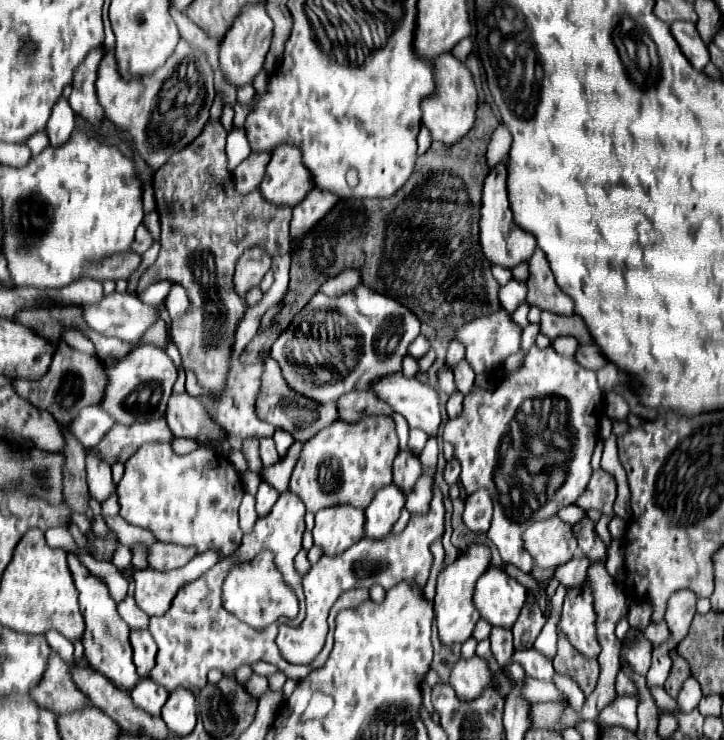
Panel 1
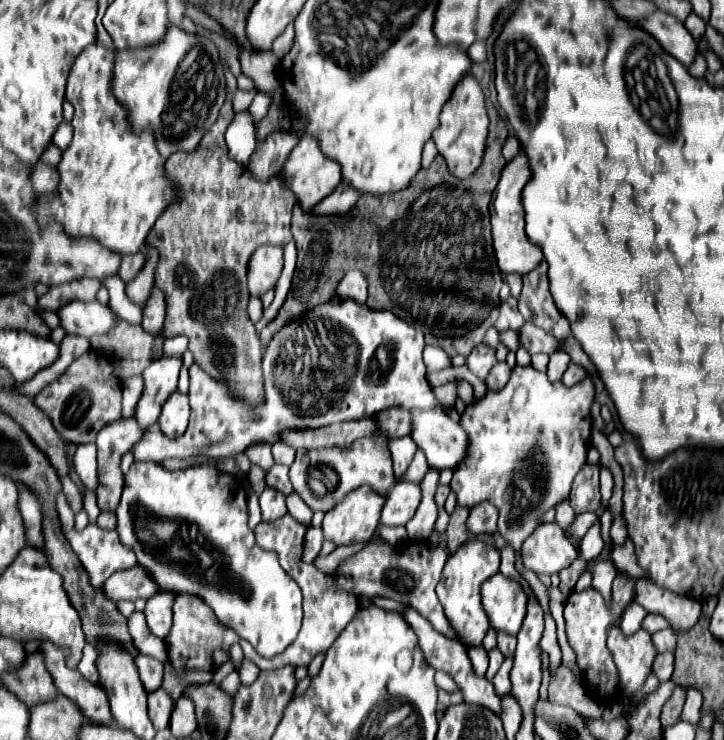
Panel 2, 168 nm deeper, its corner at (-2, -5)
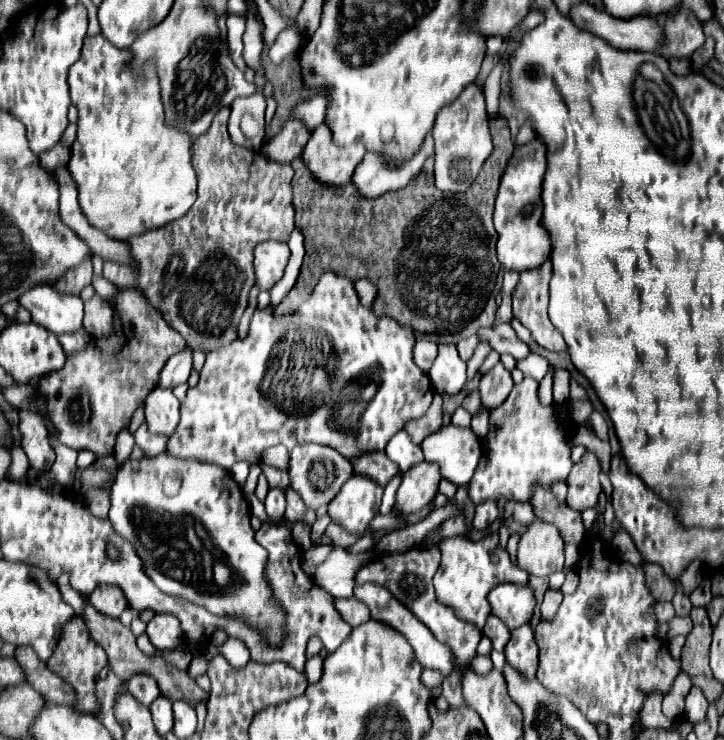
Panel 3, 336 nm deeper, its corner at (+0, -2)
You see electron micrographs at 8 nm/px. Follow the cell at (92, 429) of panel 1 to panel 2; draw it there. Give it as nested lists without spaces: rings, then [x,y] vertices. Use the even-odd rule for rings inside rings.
[[[120,419],[110,423],[98,433],[98,479],[100,487],[96,489],[100,511],[114,511],[122,495],[124,475],[120,471],[120,459],[130,451],[140,439],[144,429],[136,419]]]

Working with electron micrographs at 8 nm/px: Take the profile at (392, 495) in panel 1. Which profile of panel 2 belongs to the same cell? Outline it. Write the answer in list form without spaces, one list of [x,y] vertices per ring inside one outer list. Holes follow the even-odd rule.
[[[396,483],[386,495],[386,505],[382,509],[382,525],[406,525],[422,499],[420,483]]]

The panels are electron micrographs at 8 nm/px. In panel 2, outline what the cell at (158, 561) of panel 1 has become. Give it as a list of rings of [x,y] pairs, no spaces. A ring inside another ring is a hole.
[[[142,567],[118,571],[106,579],[102,591],[106,591],[112,603],[120,601],[136,601],[136,599],[150,599],[156,593],[156,583]]]

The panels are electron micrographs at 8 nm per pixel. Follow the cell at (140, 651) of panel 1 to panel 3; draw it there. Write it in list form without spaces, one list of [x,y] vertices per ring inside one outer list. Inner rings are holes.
[[[142,672],[134,674],[134,676],[130,676],[126,686],[144,706],[150,706],[160,696],[158,684],[156,684],[154,676],[150,676],[150,674],[142,674]]]

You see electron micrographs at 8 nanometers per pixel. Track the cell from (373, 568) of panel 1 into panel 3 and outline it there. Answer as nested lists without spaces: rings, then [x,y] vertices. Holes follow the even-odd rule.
[[[410,548],[404,552],[404,566],[386,566],[386,560],[372,560],[370,564],[362,566],[356,572],[356,584],[364,584],[364,582],[374,582],[378,586],[384,586],[388,592],[392,592],[404,606],[408,606],[416,618],[420,622],[424,622],[432,634],[448,644],[456,656],[456,662],[460,666],[470,664],[470,660],[476,656],[476,648],[478,642],[482,638],[482,632],[478,628],[474,628],[474,624],[462,622],[454,616],[454,610],[450,610],[450,606],[444,606],[436,600],[434,594],[434,586],[432,586],[432,578],[436,574],[440,566],[440,550],[438,548]]]

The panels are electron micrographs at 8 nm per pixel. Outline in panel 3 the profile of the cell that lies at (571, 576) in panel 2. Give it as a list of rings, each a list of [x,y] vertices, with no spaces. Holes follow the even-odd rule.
[[[536,488],[530,504],[534,506],[536,518],[554,524],[566,544],[566,564],[564,570],[574,570],[580,560],[580,546],[584,542],[584,524],[580,512],[568,508],[568,504],[558,502],[550,490]]]

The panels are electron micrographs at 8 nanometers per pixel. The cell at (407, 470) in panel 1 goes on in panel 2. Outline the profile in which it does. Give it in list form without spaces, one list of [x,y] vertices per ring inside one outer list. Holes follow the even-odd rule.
[[[404,436],[390,439],[388,449],[390,449],[390,455],[392,455],[392,463],[394,463],[394,475],[396,475],[396,479],[400,479],[402,473],[412,463],[412,459],[418,451],[418,446],[410,436]]]

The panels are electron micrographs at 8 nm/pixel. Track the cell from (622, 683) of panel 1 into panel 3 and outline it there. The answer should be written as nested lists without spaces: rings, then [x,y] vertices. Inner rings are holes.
[[[684,670],[678,672],[678,676],[674,678],[674,684],[672,688],[666,692],[664,696],[664,702],[662,702],[662,712],[666,718],[674,720],[676,716],[682,716],[684,712],[684,698],[686,698],[686,692],[692,688],[690,684],[690,678]]]

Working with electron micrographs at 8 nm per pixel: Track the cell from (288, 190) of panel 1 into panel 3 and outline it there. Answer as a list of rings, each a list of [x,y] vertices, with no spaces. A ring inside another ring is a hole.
[[[320,124],[312,130],[300,158],[308,166],[312,176],[322,184],[344,186],[350,182],[350,176],[364,154],[366,150],[362,146],[336,146],[332,142],[330,128],[326,124]]]

